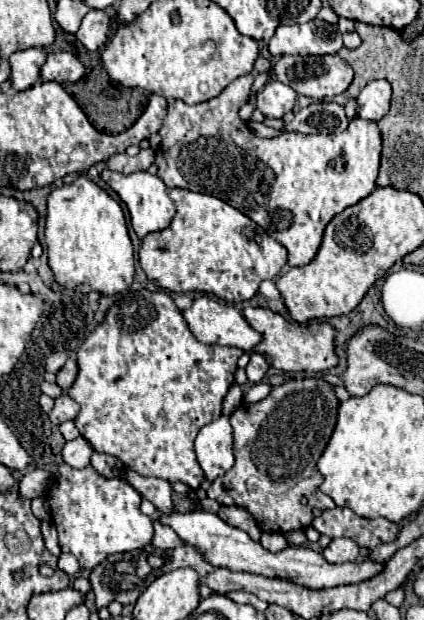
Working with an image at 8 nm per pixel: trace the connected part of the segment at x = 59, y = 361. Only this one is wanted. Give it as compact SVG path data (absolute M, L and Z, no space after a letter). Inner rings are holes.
M53 353L47 357L47 371L51 373L57 373L67 361L67 353Z

